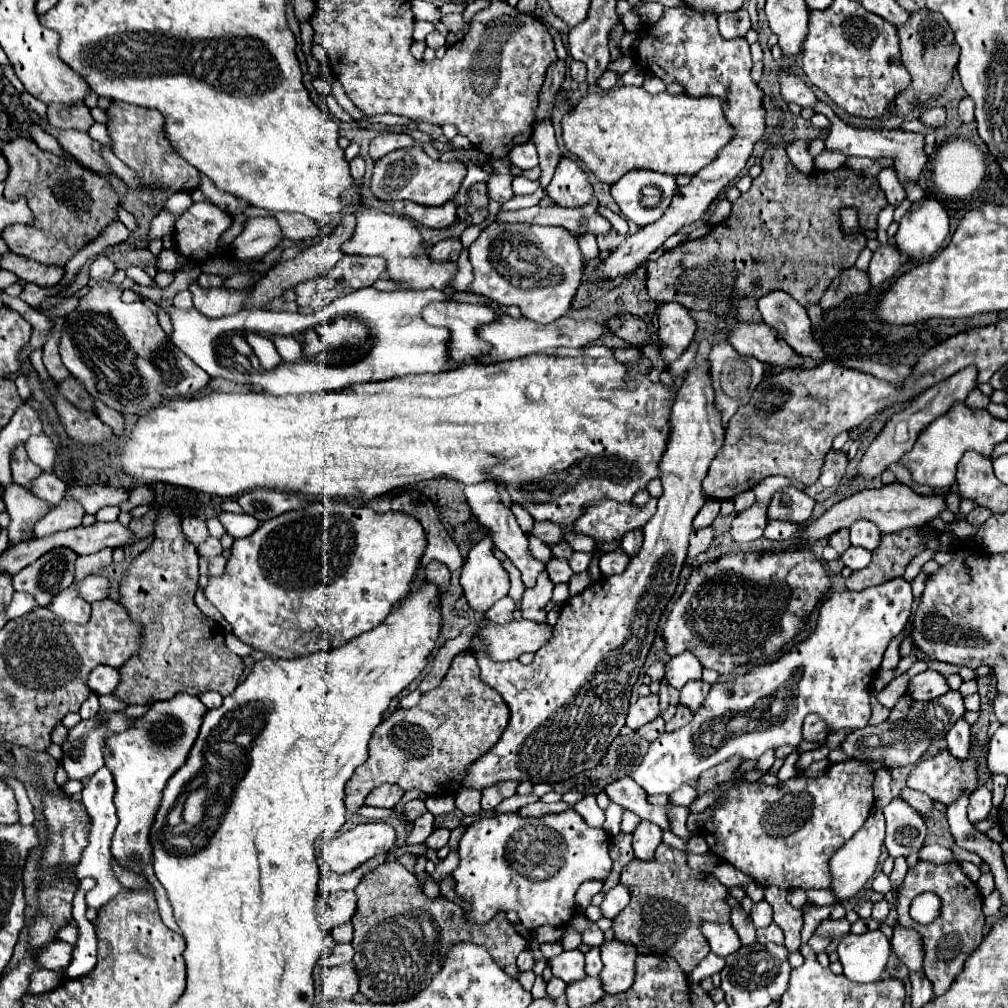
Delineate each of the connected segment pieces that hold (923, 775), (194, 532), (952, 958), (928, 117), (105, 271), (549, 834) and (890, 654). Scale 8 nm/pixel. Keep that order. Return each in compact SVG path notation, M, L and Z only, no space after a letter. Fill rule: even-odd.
M947 750L935 758L923 760L907 778L907 786L925 792L931 800L951 804L961 796L963 788L975 790L977 770L973 752L963 764L957 762Z
M191 516L191 518L183 518L183 532L185 536L195 544L199 546L201 540L205 540L209 534L207 534L207 528L205 528L205 522L197 516Z
M919 860L913 866L909 866L903 884L897 888L897 920L905 928L917 928L917 932L923 938L923 948L925 948L923 974L933 984L935 996L941 996L949 990L951 982L961 972L969 954L983 940L985 916L981 904L983 904L983 896L979 888L961 872L961 866L957 862L933 864ZM923 892L933 892L941 898L941 912L931 924L915 924L915 920L909 916L911 900Z
M927 108L927 110L921 110L919 120L925 126L939 128L939 126L945 124L945 108Z
M105 256L97 258L97 260L89 266L89 276L91 276L93 280L97 280L97 282L111 280L113 274L115 274L115 264L113 264L109 258L105 258Z
M565 810L561 814L545 814L539 818L523 818L517 812L509 812L471 824L459 840L459 866L451 876L457 894L471 904L471 912L467 914L469 922L485 924L497 912L515 910L521 924L527 930L535 930L539 926L565 926L575 914L577 888L587 880L605 880L609 872L609 834L603 828L591 828L575 810Z
M901 632L901 636L897 636L897 638L893 640L893 644L889 644L889 648L887 648L885 656L883 656L881 670L895 670L895 666L897 666L897 662L899 662L899 644L903 642L903 638L905 638L905 634Z

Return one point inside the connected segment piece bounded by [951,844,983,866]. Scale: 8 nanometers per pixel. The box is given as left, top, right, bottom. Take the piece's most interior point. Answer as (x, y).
(961, 855)

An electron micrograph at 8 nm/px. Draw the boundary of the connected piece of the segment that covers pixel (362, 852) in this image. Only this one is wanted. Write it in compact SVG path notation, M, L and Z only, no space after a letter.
M365 822L331 838L323 852L329 870L345 874L379 854L391 852L393 848L395 848L395 830L389 824Z

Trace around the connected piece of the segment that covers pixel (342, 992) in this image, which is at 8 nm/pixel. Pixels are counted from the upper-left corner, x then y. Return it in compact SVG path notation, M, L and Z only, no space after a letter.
M353 962L339 964L339 966L325 966L321 972L321 992L327 1000L335 998L353 998L359 992L359 974Z

